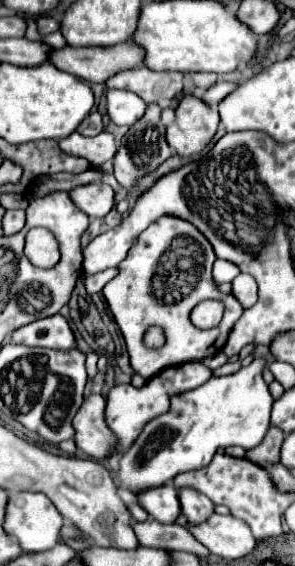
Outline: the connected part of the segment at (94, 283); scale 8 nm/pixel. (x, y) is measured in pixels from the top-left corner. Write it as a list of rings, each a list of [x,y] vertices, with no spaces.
[[[107,268],[107,270],[103,270],[103,272],[97,272],[97,274],[87,276],[87,280],[85,280],[85,288],[87,288],[87,292],[89,292],[89,294],[97,294],[97,292],[101,292],[103,286],[105,286],[111,278],[115,278],[117,274],[119,274],[119,268]]]

